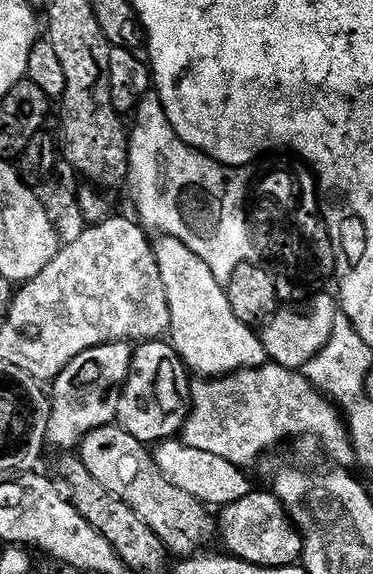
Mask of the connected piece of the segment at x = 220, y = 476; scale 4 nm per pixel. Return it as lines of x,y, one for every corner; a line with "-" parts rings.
180,439
160,441
153,455
158,468
175,486
185,490
187,494
191,494
208,507
222,508
225,505
231,505
247,497
253,490
253,484
240,465
229,462
219,454
194,449

